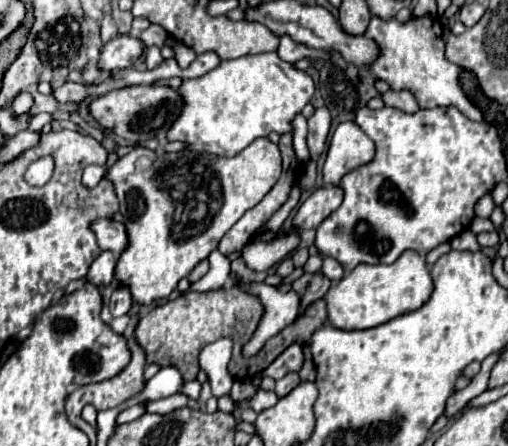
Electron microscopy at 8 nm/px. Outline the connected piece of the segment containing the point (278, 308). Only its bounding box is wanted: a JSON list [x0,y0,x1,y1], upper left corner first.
[244,283,300,355]

